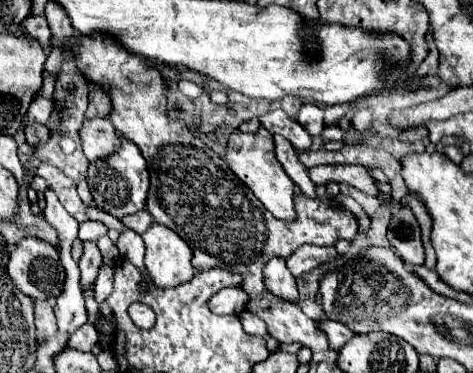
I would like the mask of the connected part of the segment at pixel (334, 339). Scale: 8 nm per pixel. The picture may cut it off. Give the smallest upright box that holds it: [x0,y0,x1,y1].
[317,319,353,351]

